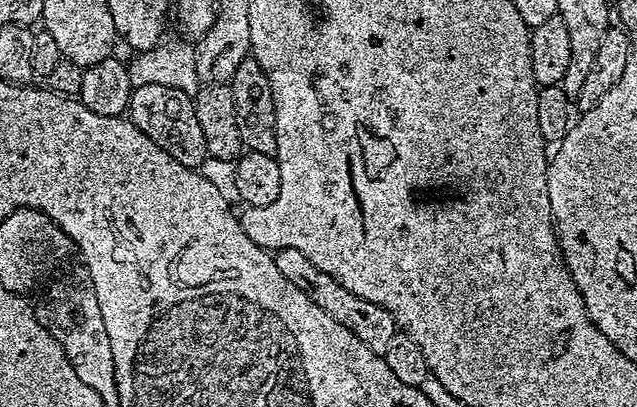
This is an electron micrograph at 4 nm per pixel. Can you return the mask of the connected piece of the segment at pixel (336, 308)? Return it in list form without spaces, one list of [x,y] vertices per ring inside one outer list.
[[[281,249],[274,254],[274,259],[277,263],[277,271],[281,271],[281,275],[289,279],[289,283],[294,283],[300,291],[305,291],[305,295],[309,295],[309,299],[313,299],[313,303],[317,303],[317,307],[321,307],[325,315],[337,319],[341,327],[349,327],[349,331],[353,331],[353,335],[357,335],[357,339],[361,339],[361,343],[365,343],[369,351],[383,353],[389,347],[397,330],[393,315],[389,315],[385,307],[377,307],[377,303],[369,303],[369,299],[361,299],[361,295],[353,295],[353,291],[345,291],[345,287],[341,287],[337,279],[313,267],[313,263],[309,263],[309,259],[301,255],[301,251]]]

